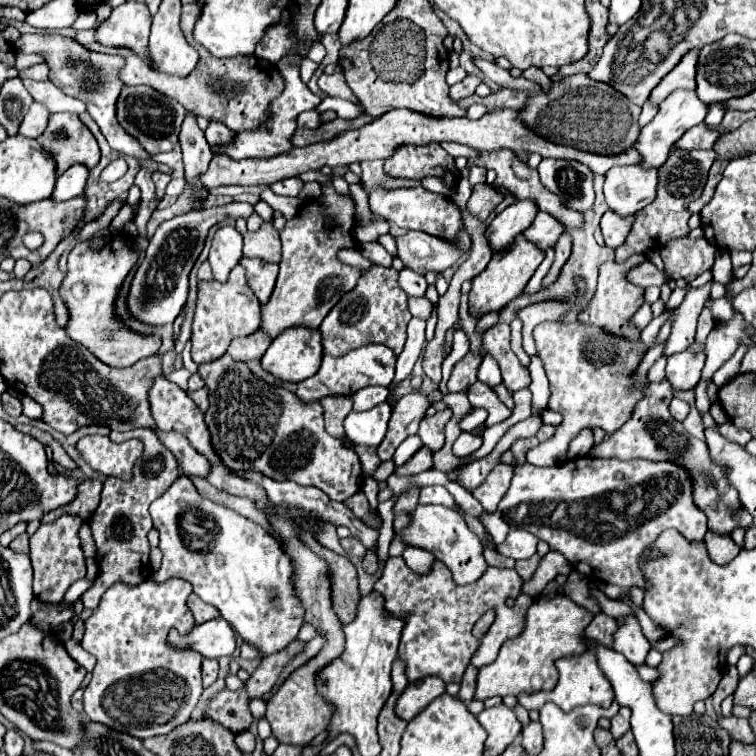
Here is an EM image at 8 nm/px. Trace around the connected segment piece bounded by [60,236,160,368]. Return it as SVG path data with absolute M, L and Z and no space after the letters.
M126 236L108 240L100 250L90 250L88 242L82 242L68 254L68 272L60 286L60 296L70 308L70 322L66 326L68 336L112 368L132 366L140 358L154 356L160 348L158 336L144 338L132 330L124 330L124 324L114 318L114 298L124 278L136 264L138 254L132 252L132 240L126 240Z

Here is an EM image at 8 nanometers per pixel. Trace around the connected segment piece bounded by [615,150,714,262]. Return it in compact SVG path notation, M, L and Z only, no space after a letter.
M674 150L666 164L658 168L660 182L658 182L658 196L652 204L642 208L636 214L636 222L626 238L626 242L615 249L616 262L624 262L632 254L644 252L648 248L662 248L664 242L688 236L688 218L690 212L686 210L686 204L700 198L702 188L708 178L708 170L714 162L714 150Z

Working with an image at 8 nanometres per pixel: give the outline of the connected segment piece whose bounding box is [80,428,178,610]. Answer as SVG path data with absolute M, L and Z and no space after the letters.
M136 428L130 432L118 432L112 430L110 438L114 442L124 442L124 440L140 440L144 444L144 452L140 460L136 460L132 468L132 478L130 480L120 480L120 478L106 478L104 490L102 490L102 500L94 516L88 520L94 540L96 540L96 560L98 560L98 578L94 586L80 596L84 608L98 608L102 594L116 582L128 584L128 586L138 586L140 582L148 580L152 574L150 568L150 544L148 544L148 530L152 528L152 518L148 514L148 506L162 496L172 482L178 478L178 464L172 452L160 444L156 434L148 428Z

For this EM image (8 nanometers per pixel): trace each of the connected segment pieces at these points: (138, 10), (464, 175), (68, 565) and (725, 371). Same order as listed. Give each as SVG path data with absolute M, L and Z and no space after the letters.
M126 2L112 10L112 16L96 30L96 40L104 46L130 48L148 64L148 39L152 16L140 2Z
M468 166L460 172L460 180L458 180L458 192L456 192L456 196L452 198L452 202L460 208L460 210L464 210L466 208L466 202L468 202L468 198L470 198L470 182L468 182Z
M64 514L56 522L42 524L34 536L30 536L30 558L34 568L34 594L40 602L60 602L66 590L80 578L86 576L86 558L80 544L80 530L82 520L78 516Z
M740 344L740 348L738 348L738 352L736 352L736 356L732 356L716 374L714 374L714 378L712 378L712 382L718 386L718 388L722 388L724 386L724 382L728 382L728 380L732 380L736 374L738 374L738 370L740 370L740 364L742 364L742 358L744 358L744 354L748 352L748 346L746 344Z

